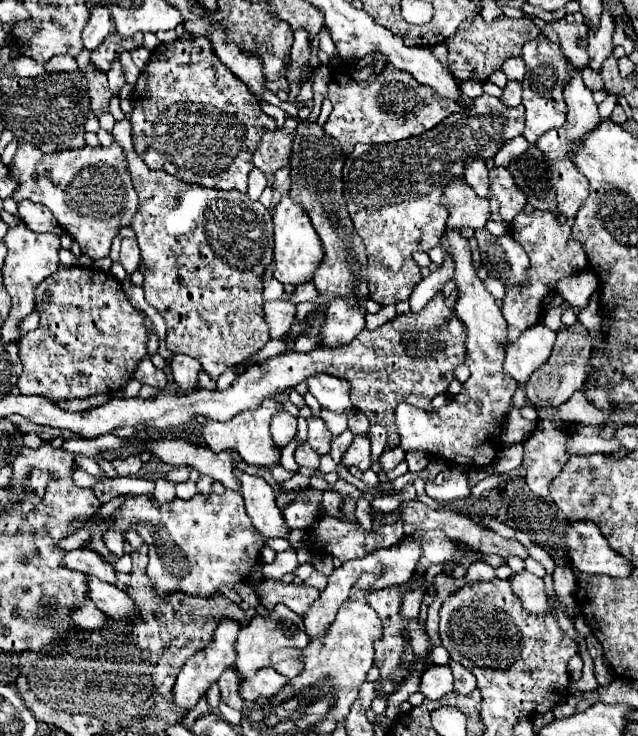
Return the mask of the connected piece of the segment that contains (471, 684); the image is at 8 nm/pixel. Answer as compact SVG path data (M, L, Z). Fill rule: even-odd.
M450 660L448 668L452 670L454 674L454 690L460 692L460 694L470 694L474 688L476 688L476 678L474 674L470 674L462 664Z

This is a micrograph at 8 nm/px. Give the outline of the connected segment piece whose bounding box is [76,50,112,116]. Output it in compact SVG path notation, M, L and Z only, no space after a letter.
M84 50L76 56L76 62L78 62L78 68L82 70L86 82L88 82L88 92L90 92L90 98L92 98L92 112L98 116L100 112L104 112L108 108L108 102L110 102L110 88L108 88L108 82L106 82L106 74L102 70L98 70L92 60L90 60L90 50Z

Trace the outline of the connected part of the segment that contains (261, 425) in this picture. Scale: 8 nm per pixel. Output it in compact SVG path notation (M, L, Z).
M266 398L260 408L256 410L246 410L240 412L240 416L234 416L230 422L214 422L208 420L202 426L202 436L204 442L208 444L208 448L212 452L220 452L220 450L238 450L240 456L254 466L270 466L270 464L278 464L280 462L280 450L276 448L276 444L272 444L272 436L270 436L270 418L274 416L274 412L280 410L280 404L272 398Z

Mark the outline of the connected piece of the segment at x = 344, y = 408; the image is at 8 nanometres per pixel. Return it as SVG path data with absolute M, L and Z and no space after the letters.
M316 374L306 380L308 392L326 408L336 414L348 414L352 412L350 402L350 384L344 380L330 376L330 374Z

